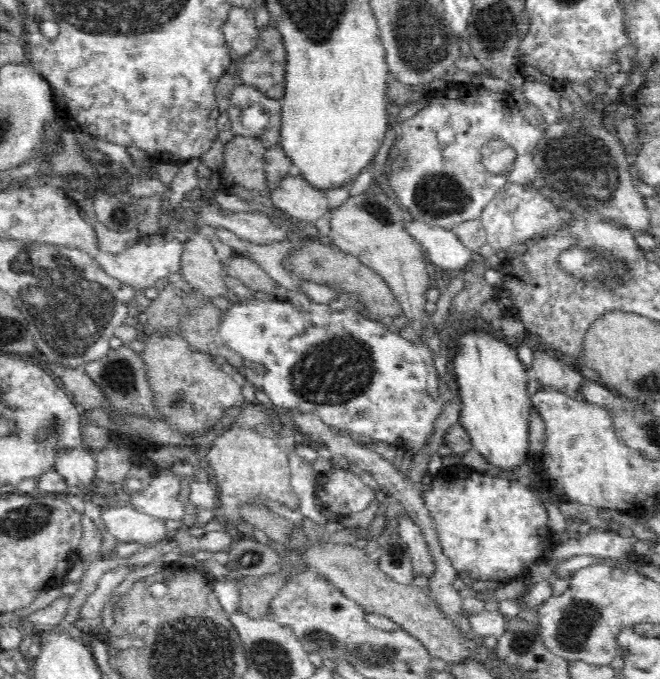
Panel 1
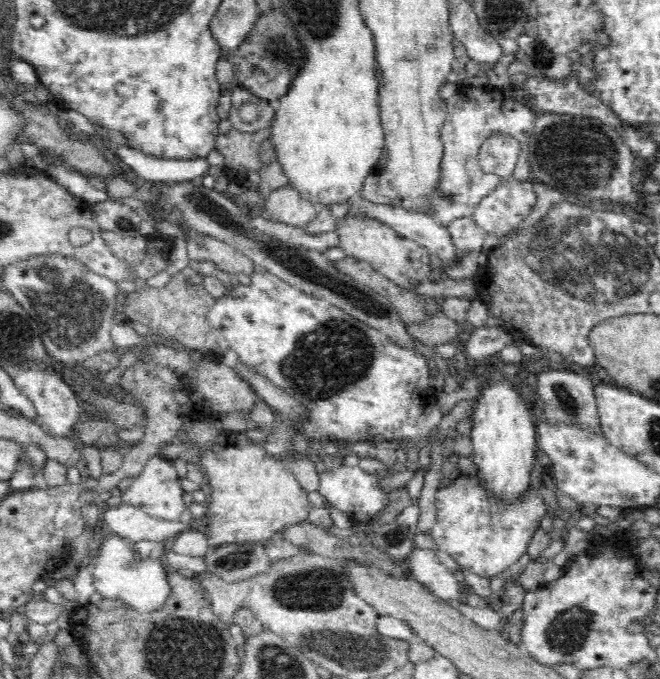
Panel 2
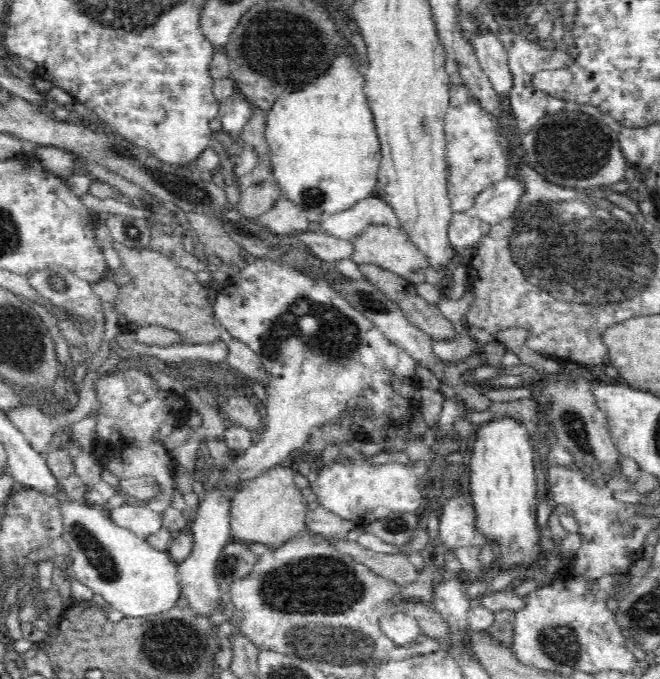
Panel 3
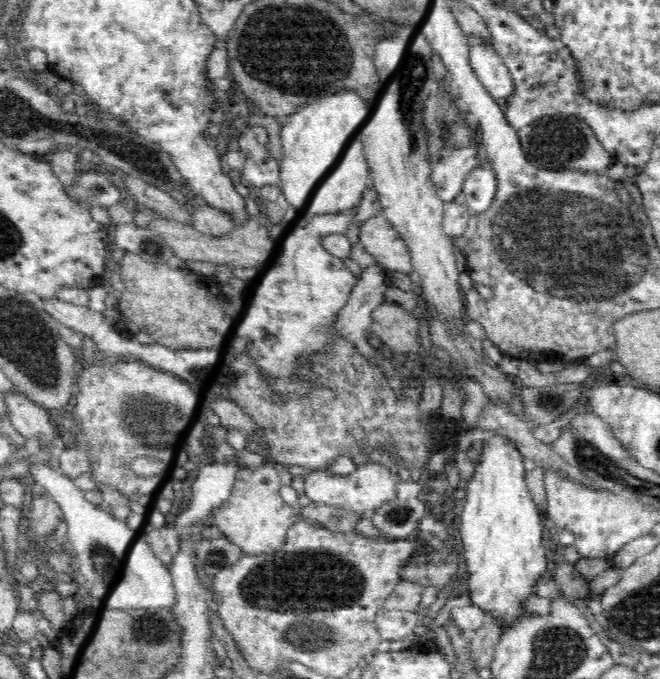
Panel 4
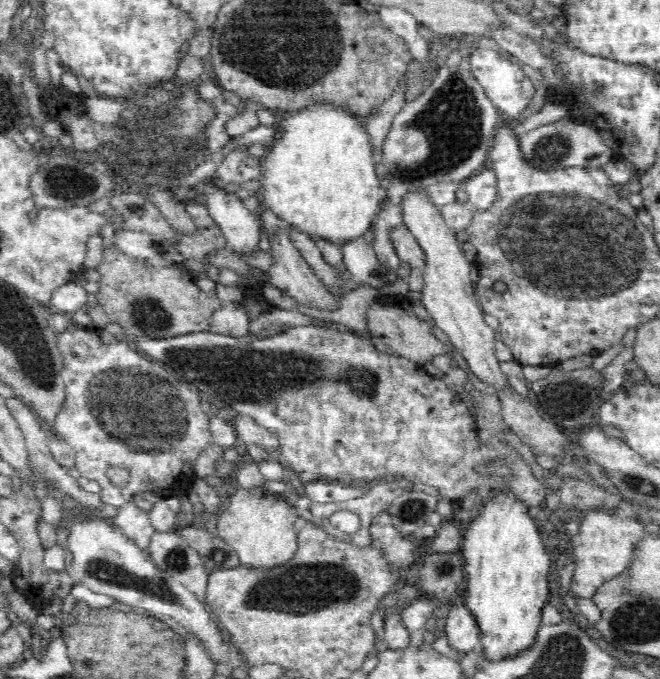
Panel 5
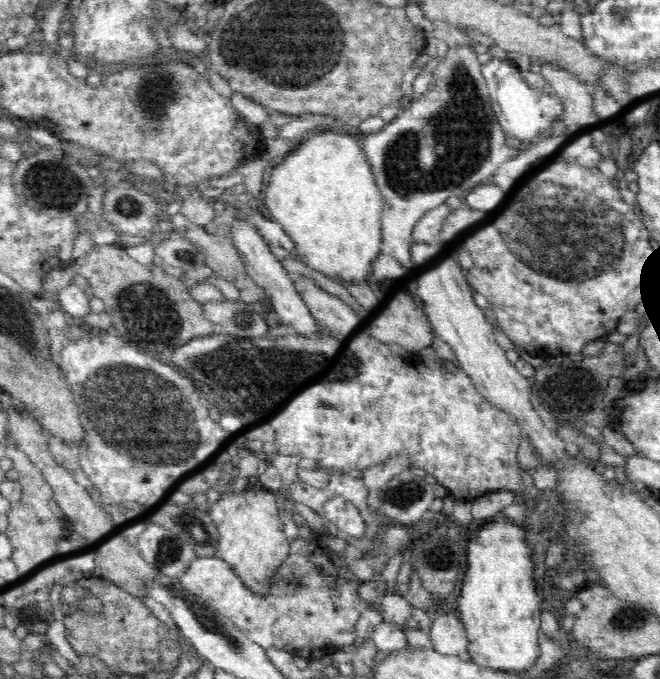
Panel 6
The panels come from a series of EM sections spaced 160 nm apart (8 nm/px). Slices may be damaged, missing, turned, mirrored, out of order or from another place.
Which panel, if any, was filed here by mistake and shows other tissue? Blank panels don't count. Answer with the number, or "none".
none

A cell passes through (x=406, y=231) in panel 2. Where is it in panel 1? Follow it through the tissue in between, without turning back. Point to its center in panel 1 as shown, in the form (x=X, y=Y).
(x=444, y=249)

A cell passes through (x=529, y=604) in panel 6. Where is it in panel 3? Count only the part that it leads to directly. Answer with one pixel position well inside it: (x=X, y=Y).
(x=503, y=483)

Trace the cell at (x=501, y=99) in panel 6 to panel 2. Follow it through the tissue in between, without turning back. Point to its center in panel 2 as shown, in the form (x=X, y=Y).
(x=463, y=20)

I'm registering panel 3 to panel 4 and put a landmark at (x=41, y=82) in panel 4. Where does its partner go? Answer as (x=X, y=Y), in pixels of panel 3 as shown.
(x=35, y=79)

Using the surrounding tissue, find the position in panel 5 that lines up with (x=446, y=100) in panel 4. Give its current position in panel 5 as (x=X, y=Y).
(x=457, y=106)

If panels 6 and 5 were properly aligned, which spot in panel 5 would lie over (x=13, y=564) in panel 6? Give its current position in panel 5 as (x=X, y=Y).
(x=4, y=551)

